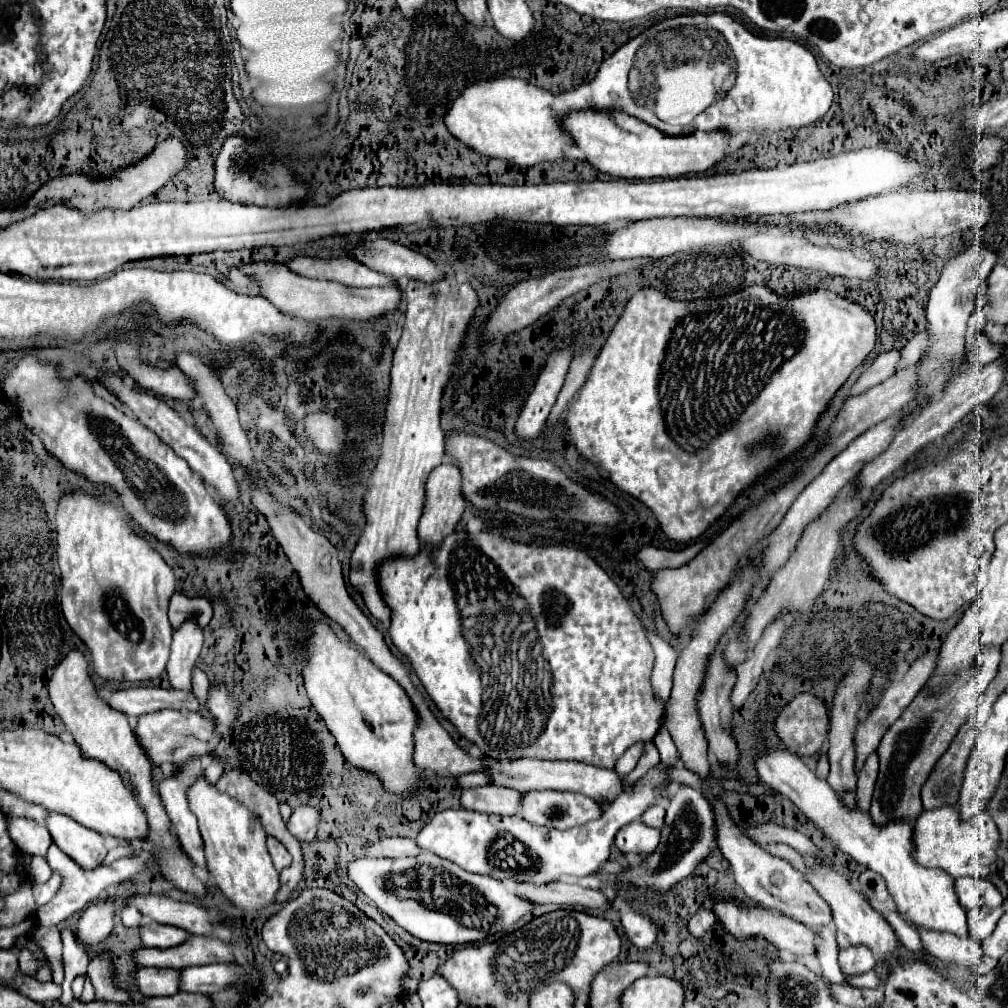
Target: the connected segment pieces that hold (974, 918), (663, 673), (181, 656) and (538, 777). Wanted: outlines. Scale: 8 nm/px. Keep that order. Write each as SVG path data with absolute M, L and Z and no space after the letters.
M974 908L974 910L970 910L968 912L970 936L978 942L986 940L994 932L1002 914L1004 914L1002 908Z
M648 632L648 640L656 654L656 662L652 670L652 690L654 690L654 696L662 704L666 704L672 690L672 672L674 672L678 652L654 632Z
M188 620L178 630L174 630L172 652L166 668L168 682L174 690L188 694L192 692L192 668L202 650L202 642L204 634L194 620Z
M486 758L486 762L490 766L488 774L492 776L494 784L514 788L518 792L532 792L532 790L540 792L544 788L552 788L552 790L560 790L560 792L576 792L576 794L582 794L582 796L596 800L598 804L602 804L606 808L624 790L628 790L628 784L624 784L624 778L620 774L616 774L614 770L596 768L596 766L582 764L582 762L560 762L560 760L546 762L546 760L534 760L534 758L522 758L522 760Z

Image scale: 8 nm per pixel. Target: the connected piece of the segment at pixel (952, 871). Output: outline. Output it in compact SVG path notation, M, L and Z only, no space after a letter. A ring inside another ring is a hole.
M942 806L932 812L922 812L920 820L914 824L912 836L914 860L924 868L940 868L952 878L976 876L980 868L990 866L996 860L996 850L1000 846L1000 834L996 824L990 822L988 812L980 812L970 822L960 822L958 810L954 806Z

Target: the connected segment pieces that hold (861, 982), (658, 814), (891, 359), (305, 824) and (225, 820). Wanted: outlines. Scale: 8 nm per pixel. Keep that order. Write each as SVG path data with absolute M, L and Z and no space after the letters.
M866 972L864 976L856 976L856 978L846 978L849 984L858 988L871 988L875 989L879 986L880 978L878 972Z
M654 804L652 808L648 808L648 810L642 814L642 822L644 822L646 826L652 826L652 828L662 828L662 826L664 826L664 816L666 816L664 804Z
M890 350L890 352L880 354L880 356L874 360L874 364L872 364L872 366L870 366L870 368L868 368L868 370L856 380L856 384L852 386L848 398L858 396L860 392L866 392L868 388L872 388L872 386L884 382L886 378L890 378L890 376L894 374L894 368L896 368L896 362L898 362L898 356L900 356L898 350Z
M300 806L292 812L288 820L288 830L296 840L300 842L312 842L316 834L316 822L318 822L318 810L310 806Z
M198 778L188 790L188 800L190 810L198 818L208 872L216 880L216 886L222 890L222 894L242 912L260 912L274 904L280 890L280 874L266 850L266 834L260 826L260 820L250 814L244 804L224 792L218 792L216 786L210 786L204 778Z

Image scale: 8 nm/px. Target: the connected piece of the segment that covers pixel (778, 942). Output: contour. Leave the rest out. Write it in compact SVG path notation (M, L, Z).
M734 900L730 902L708 902L708 906L712 904L712 910L716 912L720 924L726 928L726 932L734 934L736 938L752 938L752 936L760 936L766 938L770 944L774 944L778 950L788 952L792 956L804 958L804 956L816 956L816 948L818 948L818 936L812 928L800 924L798 920L792 920L788 916L782 914L774 914L772 910L766 908L738 908L734 904Z

